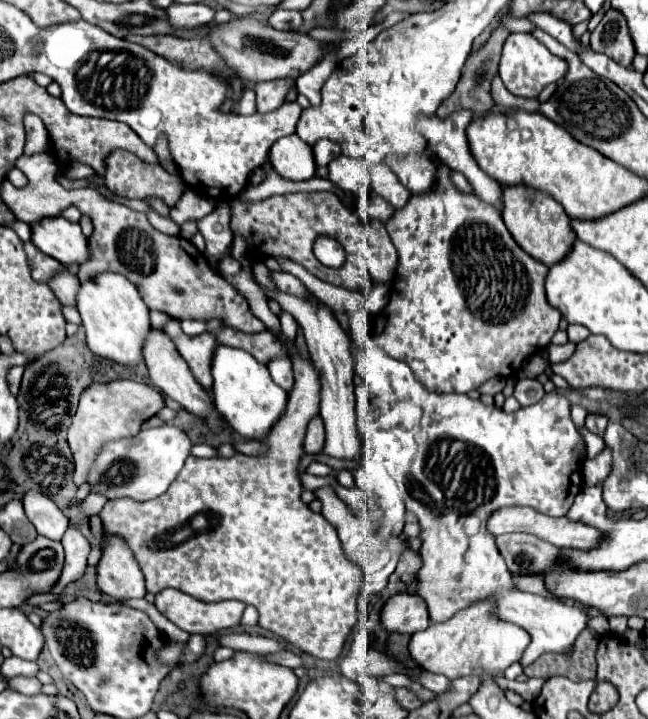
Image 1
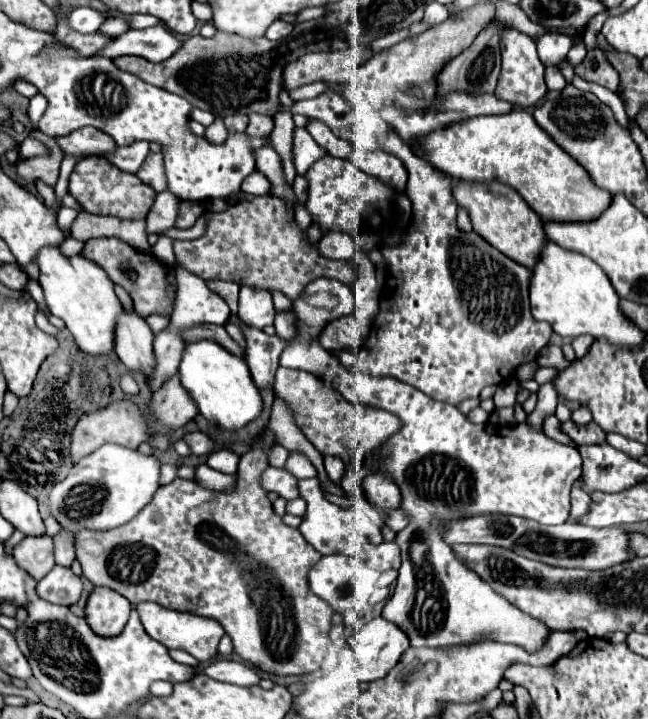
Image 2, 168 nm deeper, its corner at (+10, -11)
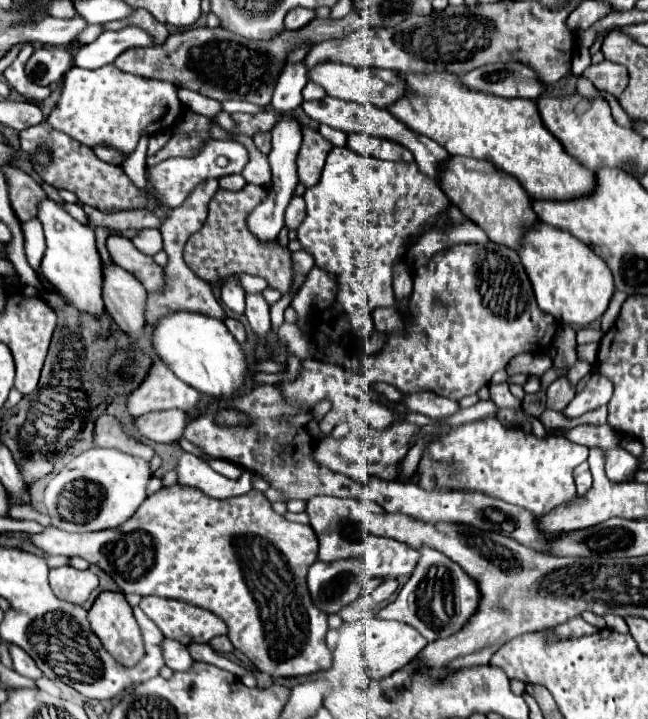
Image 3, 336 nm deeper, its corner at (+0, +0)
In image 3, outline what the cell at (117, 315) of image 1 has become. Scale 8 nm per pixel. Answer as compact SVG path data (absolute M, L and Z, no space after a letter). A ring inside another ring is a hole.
M50 198L38 202L38 220L42 222L46 236L46 252L42 258L40 272L58 290L58 294L72 306L98 316L104 314L104 302L100 296L102 286L102 260L96 250L94 230L76 222L60 202Z

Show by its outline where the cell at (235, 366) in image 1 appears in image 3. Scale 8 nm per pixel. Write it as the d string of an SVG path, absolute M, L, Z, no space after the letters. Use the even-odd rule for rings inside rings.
M172 312L154 324L152 346L158 358L186 384L212 398L232 398L246 376L246 360L240 344L230 336L222 320L198 312Z

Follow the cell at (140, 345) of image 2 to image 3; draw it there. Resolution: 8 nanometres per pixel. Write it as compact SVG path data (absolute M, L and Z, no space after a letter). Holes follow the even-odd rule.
M104 264L102 272L102 300L106 312L132 340L138 340L144 330L146 290L130 272L116 264Z

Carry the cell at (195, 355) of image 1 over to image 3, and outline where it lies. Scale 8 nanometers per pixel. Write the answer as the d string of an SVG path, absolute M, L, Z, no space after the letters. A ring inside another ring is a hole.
M162 410L162 412L150 412L140 416L134 422L136 430L142 438L170 444L182 438L184 426L186 426L186 414L182 410Z

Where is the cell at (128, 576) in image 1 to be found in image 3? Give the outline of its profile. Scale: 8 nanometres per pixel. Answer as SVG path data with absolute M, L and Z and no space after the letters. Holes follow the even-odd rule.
M102 592L94 600L94 604L88 612L88 622L92 626L92 632L102 640L102 646L106 648L106 652L110 652L110 656L114 656L114 660L118 660L118 664L134 666L144 656L142 634L140 634L138 622L134 618L132 608L126 602L124 594L120 594L120 592Z

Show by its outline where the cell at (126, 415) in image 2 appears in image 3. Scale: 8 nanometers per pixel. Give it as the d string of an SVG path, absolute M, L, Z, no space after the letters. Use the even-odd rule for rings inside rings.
M104 414L104 416L100 416L96 420L94 444L96 446L106 446L106 448L118 448L120 452L126 452L130 456L138 456L138 458L142 458L146 462L150 462L152 456L154 456L154 452L152 452L152 448L148 444L142 444L142 442L138 442L134 438L128 438L122 432L118 420L114 416L108 416L108 414Z

